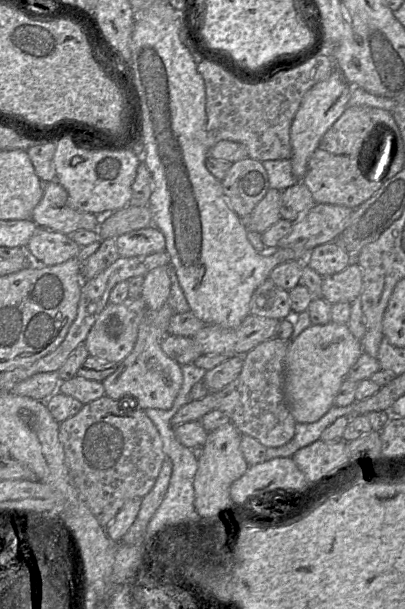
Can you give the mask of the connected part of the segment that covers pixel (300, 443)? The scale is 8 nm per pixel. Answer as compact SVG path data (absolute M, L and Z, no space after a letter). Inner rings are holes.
M354 403L338 407L332 406L330 410L314 423L296 423L294 437L281 447L267 449L267 460L282 457L292 457L298 450L320 439L322 432L337 418L342 416L353 417Z

